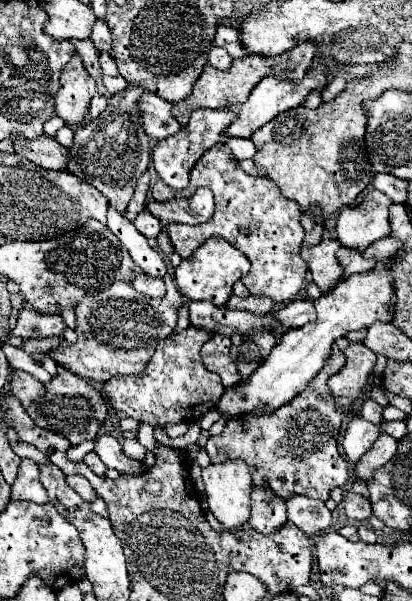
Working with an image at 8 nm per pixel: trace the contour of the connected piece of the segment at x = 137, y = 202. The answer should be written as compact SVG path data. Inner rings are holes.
M145 172L145 174L141 174L141 176L137 178L137 184L135 184L135 194L133 194L131 202L129 202L129 208L127 208L127 212L123 212L123 214L129 218L129 220L133 220L137 212L145 210L147 190L149 190L149 172Z

